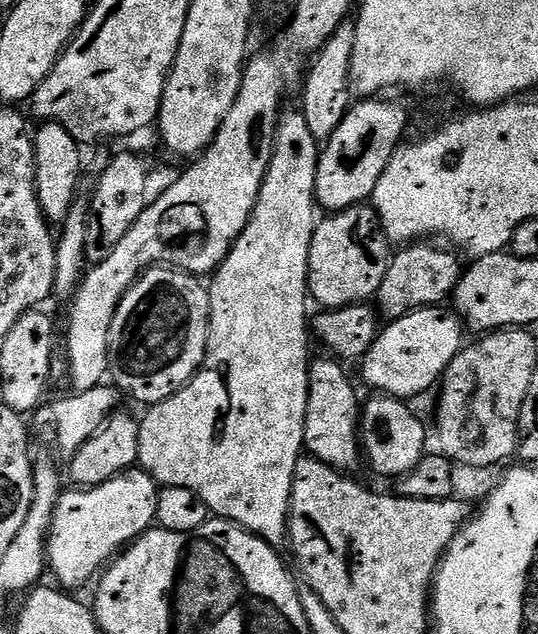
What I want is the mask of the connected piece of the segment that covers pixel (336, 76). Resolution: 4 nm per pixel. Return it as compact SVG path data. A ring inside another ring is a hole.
M346 21L342 25L338 25L338 29L330 37L330 41L326 41L323 49L311 60L302 80L302 92L304 91L302 110L306 117L306 125L310 125L310 133L314 133L314 137L318 141L327 141L334 133L334 129L338 129L338 125L342 125L348 108L353 102L354 95L350 90L348 78L350 77L355 36L355 22Z

